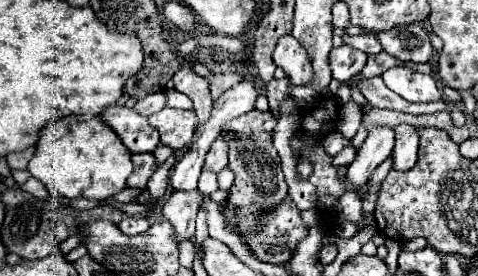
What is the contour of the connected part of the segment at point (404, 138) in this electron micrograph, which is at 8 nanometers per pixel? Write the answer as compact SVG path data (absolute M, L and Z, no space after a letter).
M402 123L396 127L396 147L392 151L396 169L410 169L416 163L418 151L418 127Z

